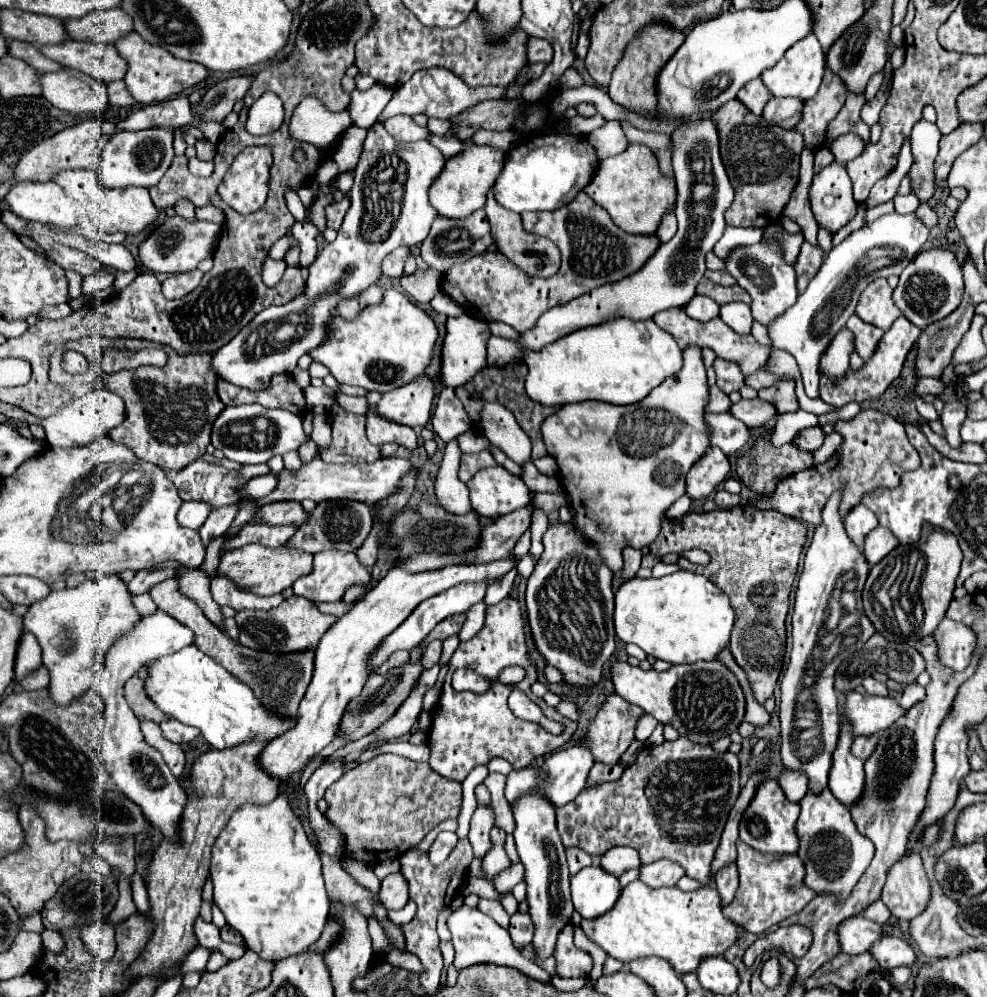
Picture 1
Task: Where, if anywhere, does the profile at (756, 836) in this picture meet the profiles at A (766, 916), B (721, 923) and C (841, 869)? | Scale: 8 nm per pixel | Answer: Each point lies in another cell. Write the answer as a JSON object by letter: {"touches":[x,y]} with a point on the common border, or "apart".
{"A":{"touches":[762,852]},"B":"apart","C":{"touches":[796,830]}}

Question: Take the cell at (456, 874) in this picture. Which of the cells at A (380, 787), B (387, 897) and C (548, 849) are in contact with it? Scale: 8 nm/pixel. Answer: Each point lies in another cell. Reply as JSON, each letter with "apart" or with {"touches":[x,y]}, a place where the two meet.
{"A":{"touches":[406,851]},"B":{"touches":[406,883]},"C":"apart"}

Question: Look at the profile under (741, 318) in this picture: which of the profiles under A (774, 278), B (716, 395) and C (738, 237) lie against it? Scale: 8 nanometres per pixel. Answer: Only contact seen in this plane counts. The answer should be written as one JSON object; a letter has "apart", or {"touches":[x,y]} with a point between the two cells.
{"A":{"touches":[751,312]},"B":"apart","C":"apart"}

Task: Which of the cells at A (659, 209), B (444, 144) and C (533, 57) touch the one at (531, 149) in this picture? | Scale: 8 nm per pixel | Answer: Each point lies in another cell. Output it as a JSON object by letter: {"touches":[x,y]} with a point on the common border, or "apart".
{"A":{"touches":[593,176]},"B":"apart","C":"apart"}

